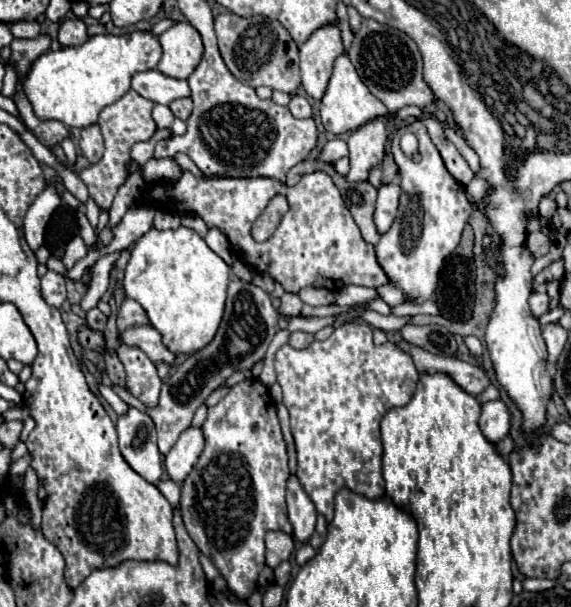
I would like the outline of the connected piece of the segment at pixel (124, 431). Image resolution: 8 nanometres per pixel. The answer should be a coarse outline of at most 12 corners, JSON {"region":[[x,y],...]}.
{"region":[[136,408],[118,418],[124,460],[158,484],[164,458],[152,418]]}

